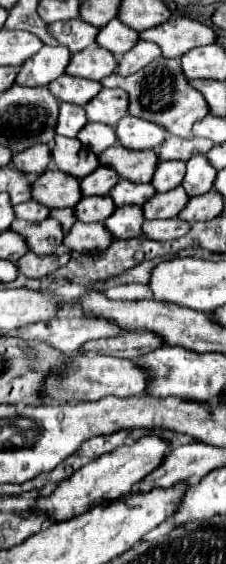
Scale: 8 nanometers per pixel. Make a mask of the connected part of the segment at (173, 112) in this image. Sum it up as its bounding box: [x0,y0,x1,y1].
[101,57,209,137]

